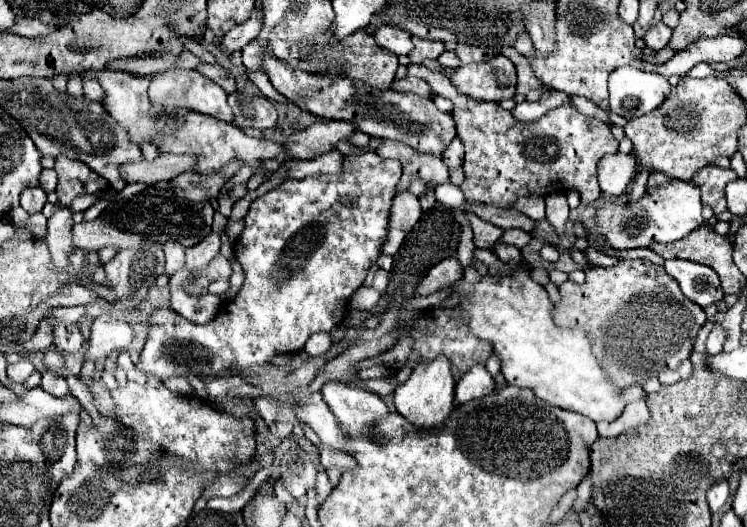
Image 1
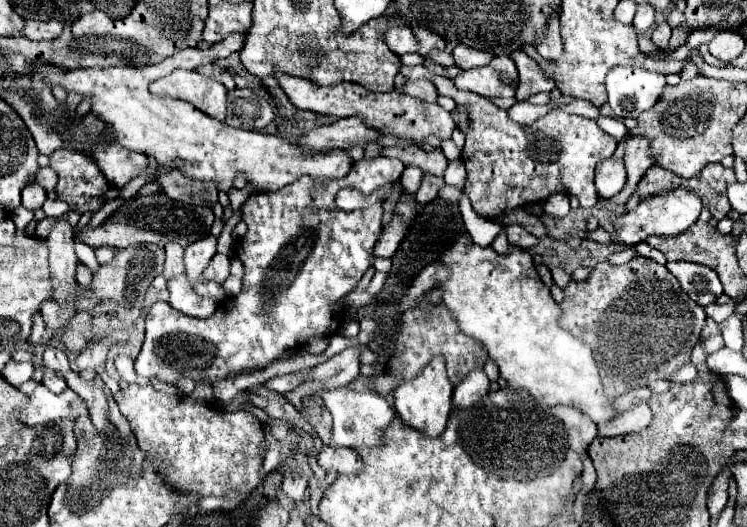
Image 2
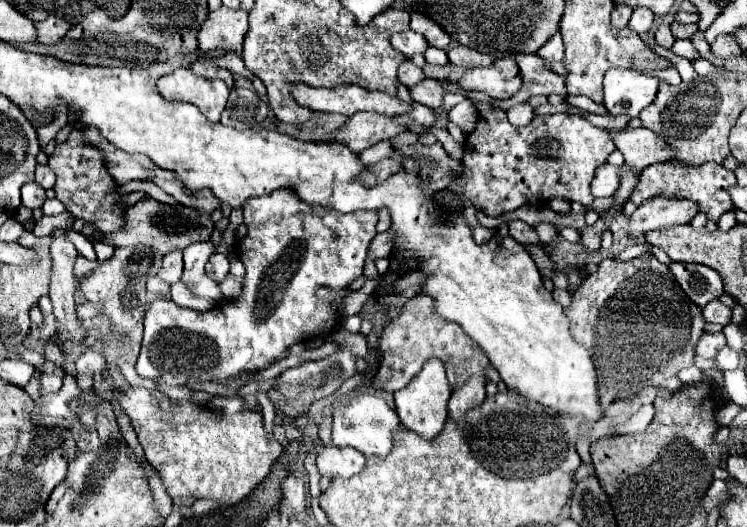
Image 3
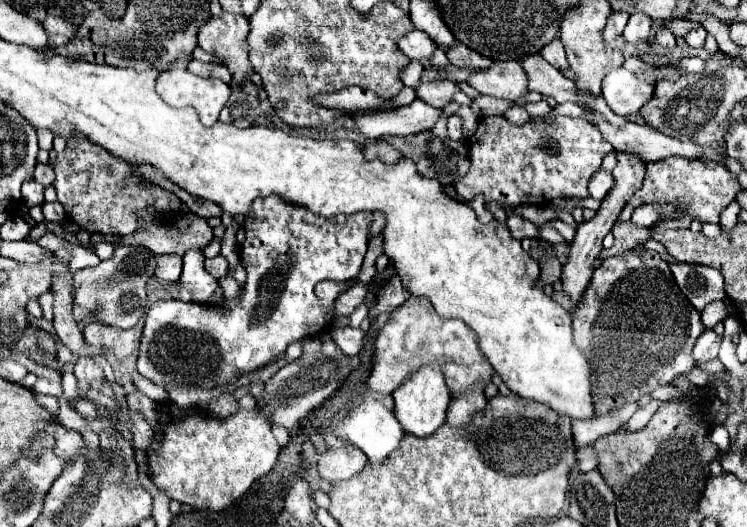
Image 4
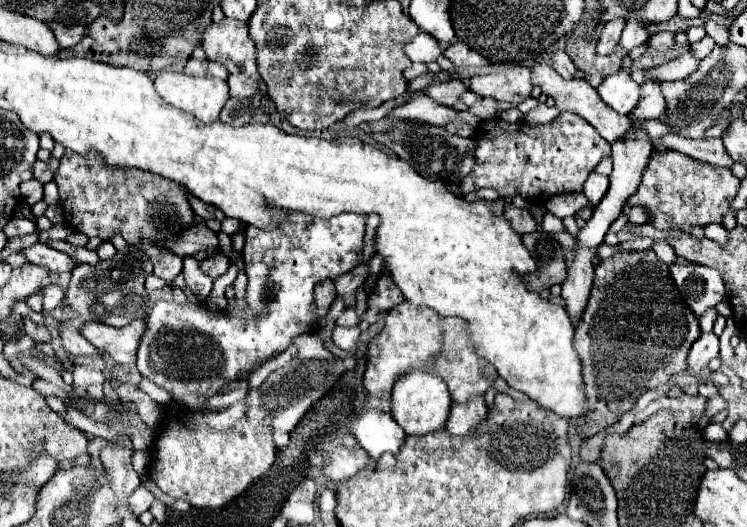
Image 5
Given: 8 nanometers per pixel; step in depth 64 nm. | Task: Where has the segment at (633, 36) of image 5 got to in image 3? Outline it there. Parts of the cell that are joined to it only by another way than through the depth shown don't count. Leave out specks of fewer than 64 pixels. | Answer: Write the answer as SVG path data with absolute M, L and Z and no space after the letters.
M636 8L630 22L628 22L628 28L632 32L636 32L638 36L646 36L650 32L652 20L654 20L654 14L648 8Z

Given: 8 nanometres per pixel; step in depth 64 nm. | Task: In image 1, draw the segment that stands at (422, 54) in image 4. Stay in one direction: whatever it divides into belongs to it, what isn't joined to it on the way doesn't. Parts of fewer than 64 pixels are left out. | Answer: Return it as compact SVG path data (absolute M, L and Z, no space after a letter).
M380 26L380 28L376 30L374 38L376 38L376 42L378 42L382 48L394 52L396 56L400 56L400 54L410 54L412 48L414 48L414 44L412 44L412 40L410 40L410 32L404 32L402 28Z

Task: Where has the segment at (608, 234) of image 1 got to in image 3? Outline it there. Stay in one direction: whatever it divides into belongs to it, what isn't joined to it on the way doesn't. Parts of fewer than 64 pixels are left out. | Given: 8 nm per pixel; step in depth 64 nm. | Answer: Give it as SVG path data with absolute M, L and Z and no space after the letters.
M652 198L642 202L636 212L630 216L630 236L640 236L650 230L672 228L678 224L690 224L696 216L698 206L688 200L678 198Z

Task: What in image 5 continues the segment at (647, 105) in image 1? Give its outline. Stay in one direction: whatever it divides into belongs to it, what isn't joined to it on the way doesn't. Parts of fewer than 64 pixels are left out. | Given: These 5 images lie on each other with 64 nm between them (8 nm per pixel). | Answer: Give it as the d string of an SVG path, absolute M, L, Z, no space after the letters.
M618 70L602 80L598 96L618 114L630 114L640 100L640 84L636 84L626 70Z

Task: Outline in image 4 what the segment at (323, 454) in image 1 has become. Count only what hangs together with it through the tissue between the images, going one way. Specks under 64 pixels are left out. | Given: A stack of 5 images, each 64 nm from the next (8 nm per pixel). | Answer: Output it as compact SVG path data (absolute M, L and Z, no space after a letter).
M356 446L328 450L318 458L318 472L328 482L348 480L358 474L368 462L368 456Z

